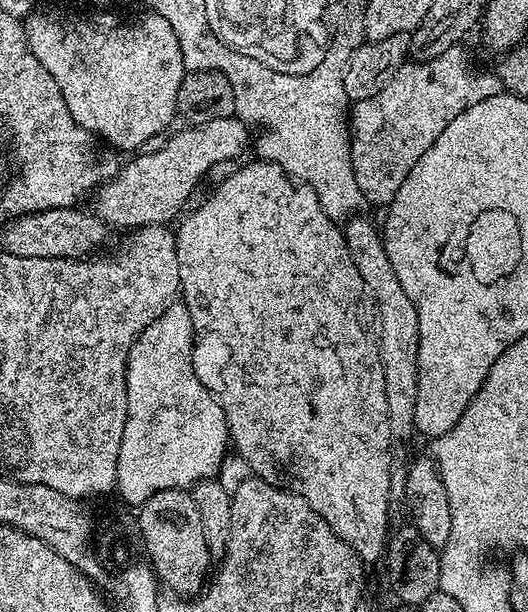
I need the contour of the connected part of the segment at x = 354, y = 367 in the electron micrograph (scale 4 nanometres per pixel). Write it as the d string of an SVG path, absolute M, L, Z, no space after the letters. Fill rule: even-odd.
M261 159L255 162L254 173L250 169L236 170L223 185L215 187L214 194L199 209L192 210L190 214L187 212L176 225L174 238L182 284L180 297L192 315L194 333L202 333L202 341L194 341L194 370L200 383L204 383L204 387L208 387L221 403L233 452L247 461L251 474L303 497L308 507L312 507L312 511L316 511L320 519L324 519L324 523L328 523L328 527L344 539L344 543L358 552L363 566L370 567L383 560L391 528L390 445L394 441L388 423L388 398L384 396L379 353L376 352L378 336L372 335L368 308L370 292L366 290L364 279L360 279L360 271L346 245L345 232L327 215L324 207L320 207L316 191L295 183L290 174L276 163Z

